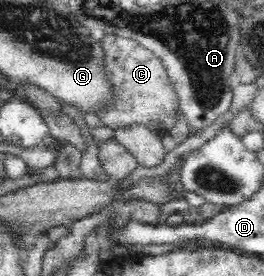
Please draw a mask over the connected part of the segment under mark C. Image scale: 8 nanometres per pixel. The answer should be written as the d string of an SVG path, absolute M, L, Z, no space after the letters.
M106 33L100 43L104 78L107 78L106 84L107 80L110 80L114 86L114 102L108 110L100 114L102 122L114 131L136 124L148 127L161 138L166 136L168 130L176 124L176 115L180 108L176 91L170 84L162 61L151 50L130 38Z

